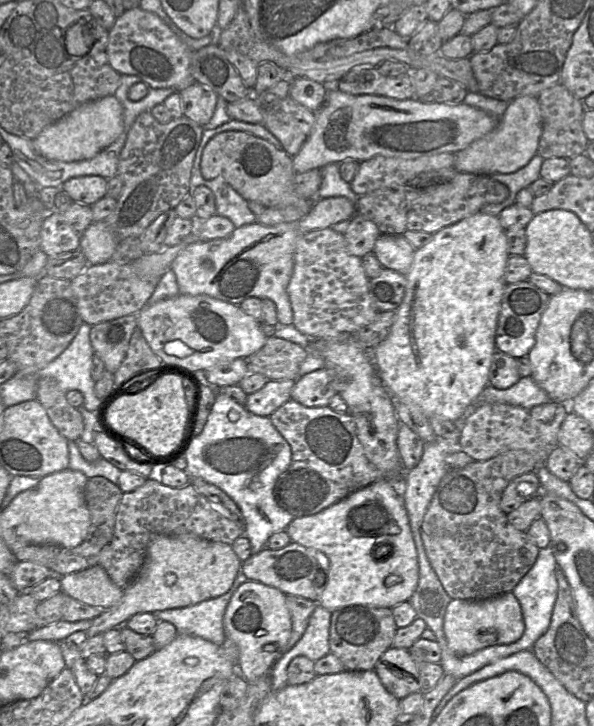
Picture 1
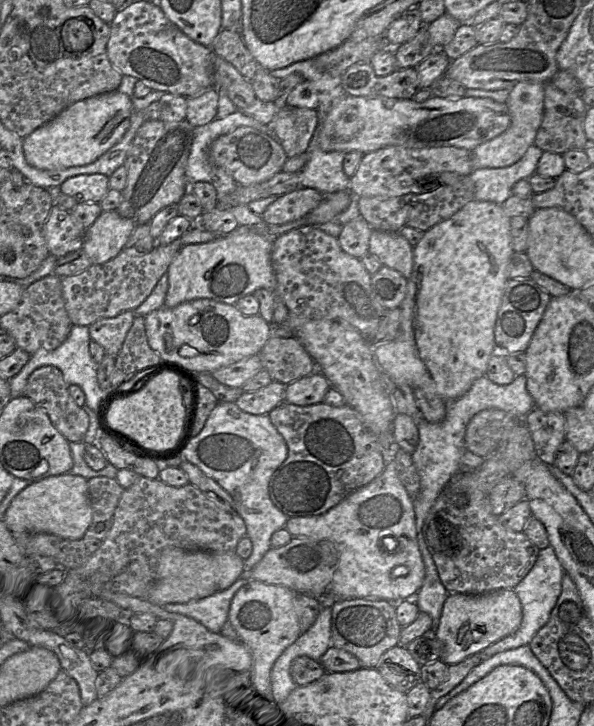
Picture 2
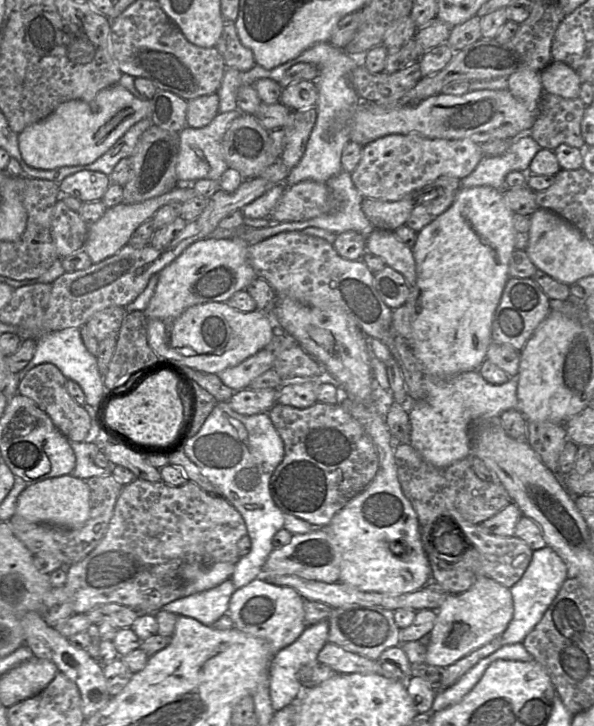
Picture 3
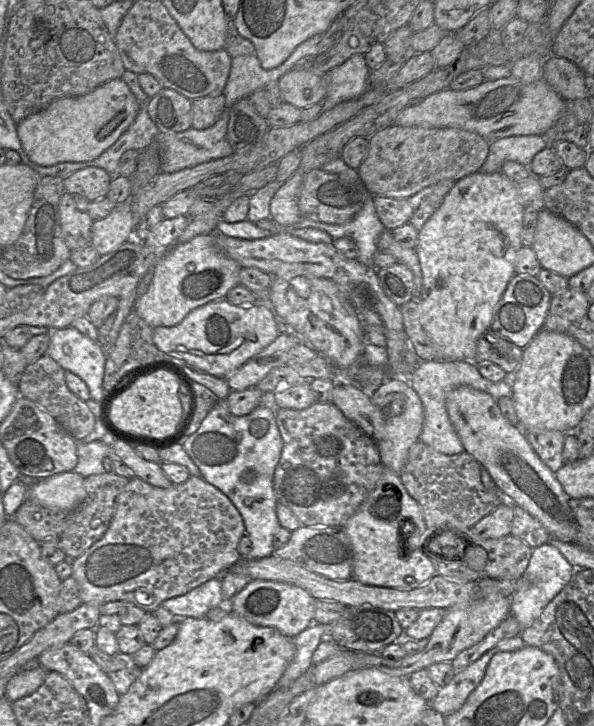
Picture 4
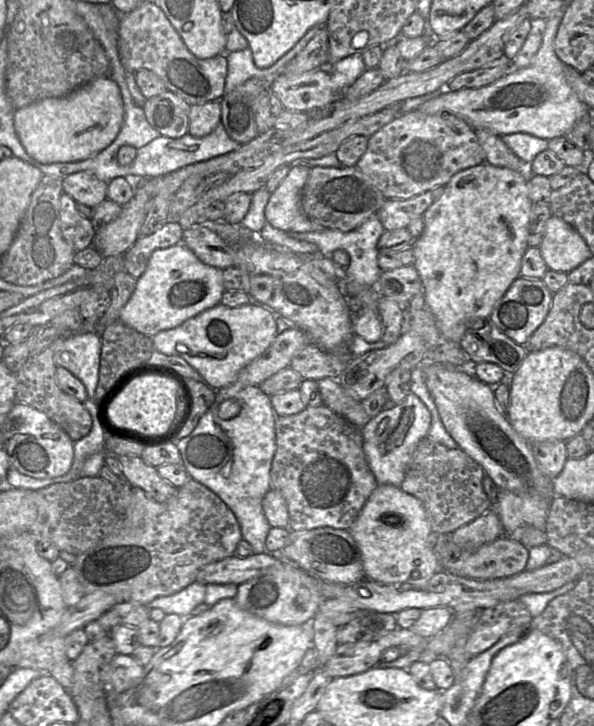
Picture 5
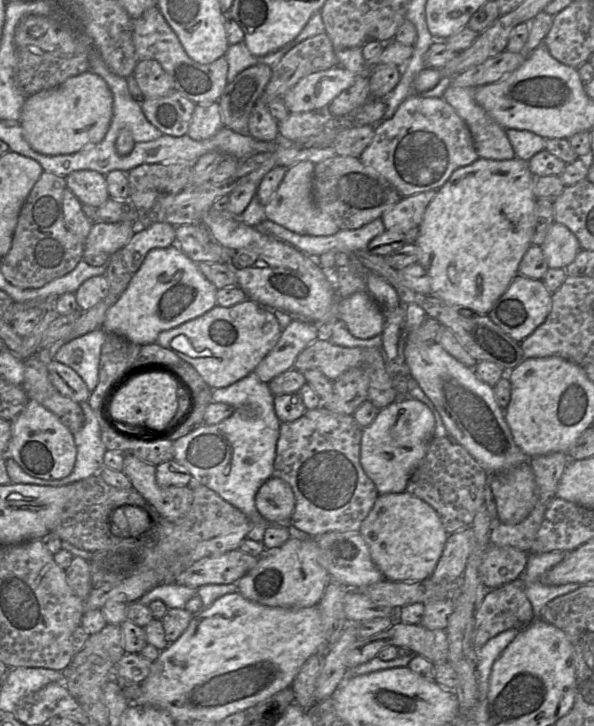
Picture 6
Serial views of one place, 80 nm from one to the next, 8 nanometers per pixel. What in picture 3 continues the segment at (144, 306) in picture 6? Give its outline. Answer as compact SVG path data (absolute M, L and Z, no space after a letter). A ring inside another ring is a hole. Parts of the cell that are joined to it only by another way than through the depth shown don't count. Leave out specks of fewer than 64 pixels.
M204 238L192 243L158 273L154 293L143 311L147 319L173 321L191 306L227 302L234 293L246 290L257 277L248 261L248 246L247 241L238 238Z

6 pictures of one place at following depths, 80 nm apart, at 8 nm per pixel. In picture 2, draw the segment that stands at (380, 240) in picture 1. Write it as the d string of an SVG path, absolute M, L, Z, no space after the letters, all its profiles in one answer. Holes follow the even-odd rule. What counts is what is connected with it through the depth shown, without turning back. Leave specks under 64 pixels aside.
M373 229L368 252L408 279L413 269L413 246L399 233Z

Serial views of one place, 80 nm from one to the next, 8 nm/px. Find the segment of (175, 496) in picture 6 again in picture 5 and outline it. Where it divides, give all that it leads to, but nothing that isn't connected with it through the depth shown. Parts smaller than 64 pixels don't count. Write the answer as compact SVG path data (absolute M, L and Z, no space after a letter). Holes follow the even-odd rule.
M118 455L124 479L132 486L144 490L158 502L165 502L178 488L163 479L157 468L147 464L141 457Z

